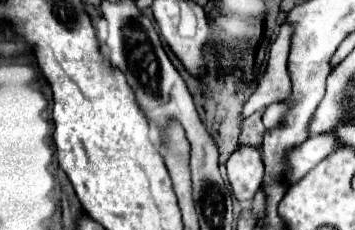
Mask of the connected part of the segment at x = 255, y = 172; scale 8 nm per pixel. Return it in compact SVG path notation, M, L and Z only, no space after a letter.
M239 146L227 160L227 176L235 198L245 204L249 202L263 182L263 160L259 150L251 146Z

